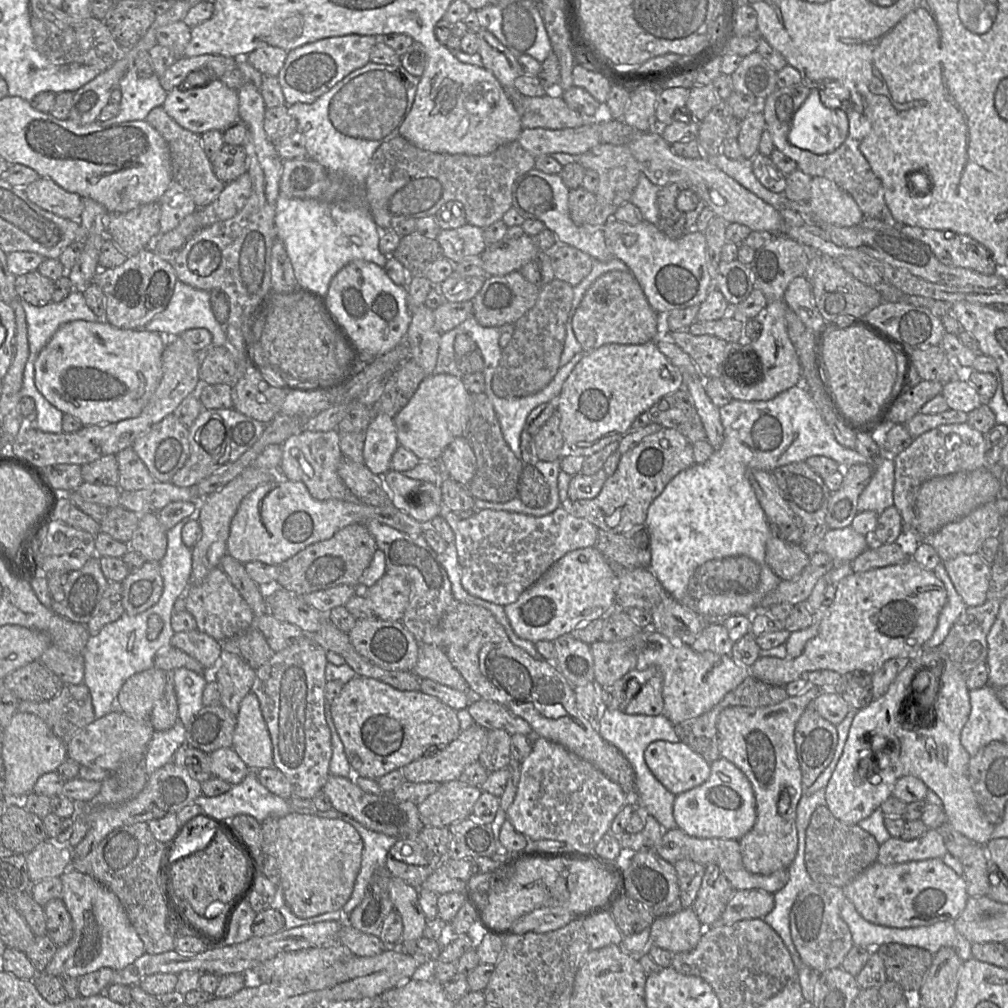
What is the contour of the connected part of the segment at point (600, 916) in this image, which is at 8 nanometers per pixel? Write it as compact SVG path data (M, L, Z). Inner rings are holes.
M593 912L579 920L582 921L590 950L597 950L610 944L621 946L624 936L610 912Z

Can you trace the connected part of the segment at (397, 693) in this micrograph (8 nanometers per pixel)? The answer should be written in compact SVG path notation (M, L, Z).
M356 676L342 686L340 694L329 704L337 733L354 776L377 780L417 760L437 747L446 746L461 733L457 711L438 698L422 691L401 691L379 680Z

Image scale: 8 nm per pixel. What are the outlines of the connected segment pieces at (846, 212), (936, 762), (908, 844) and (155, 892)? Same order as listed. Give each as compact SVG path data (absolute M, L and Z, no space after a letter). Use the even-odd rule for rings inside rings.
M824 177L812 178L807 204L816 219L826 224L851 227L864 219L853 197Z
M947 658L942 661L939 667L940 672L936 674L936 676L939 676L938 696L931 691L919 694L919 696L926 697L926 701L929 704L929 707L926 708L927 716L922 718L922 724L916 726L919 730L904 733L900 741L899 752L881 756L873 759L872 762L869 761L870 758L866 760L865 758L861 759L857 770L858 778L853 779L851 782L857 784L857 788L863 788L863 795L866 795L866 797L871 797L877 793L877 795L882 795L882 799L886 800L892 795L894 784L898 778L904 775L916 776L941 799L947 818L946 822L973 842L984 846L992 838L995 824L992 824L986 818L976 800L968 778L968 763L971 755L965 750L960 741L961 730L971 711L966 673L956 663Z
M928 828L911 840L890 837L880 844L877 861L882 864L898 864L931 858L942 858L947 853L944 841L936 829Z
M140 822L114 830L87 856L74 858L70 865L71 869L92 876L116 894L149 954L175 948L176 937L170 931L159 874L163 848L164 843L153 836L148 823Z

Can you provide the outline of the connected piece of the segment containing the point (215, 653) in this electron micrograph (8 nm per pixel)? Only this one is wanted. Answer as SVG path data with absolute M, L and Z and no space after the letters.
M198 629L175 632L171 646L197 659L209 671L218 666L223 651L221 642Z

